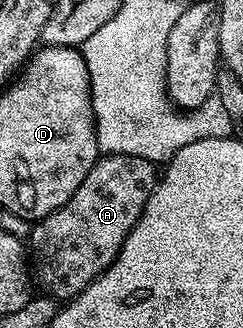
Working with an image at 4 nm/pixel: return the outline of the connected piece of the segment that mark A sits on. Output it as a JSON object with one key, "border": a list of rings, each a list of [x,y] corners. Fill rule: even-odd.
{"border":[[[102,155],[91,166],[87,178],[79,182],[79,190],[71,194],[69,201],[59,210],[47,214],[32,225],[33,233],[27,239],[31,249],[31,264],[35,269],[35,280],[42,284],[50,297],[61,302],[68,302],[79,295],[99,274],[103,274],[115,262],[127,234],[139,222],[143,210],[147,206],[147,198],[151,198],[153,187],[157,185],[159,172],[154,161],[144,160],[138,156]]]}

